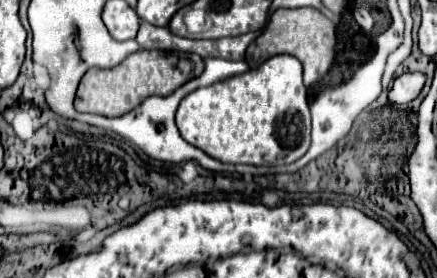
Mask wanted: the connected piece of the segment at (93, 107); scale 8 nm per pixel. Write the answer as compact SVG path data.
M139 49L111 69L89 69L79 83L75 109L81 113L99 113L103 117L121 117L139 107L151 95L171 95L183 83L199 77L201 71L203 59L199 55Z

